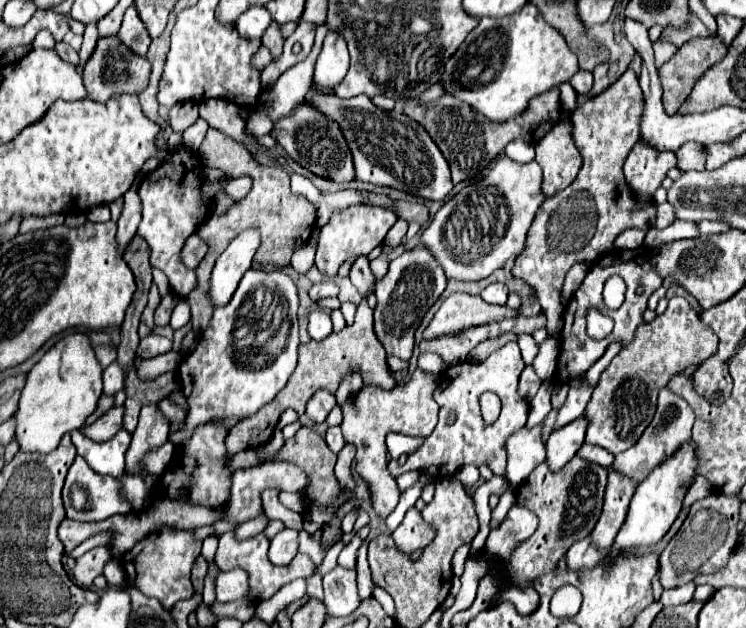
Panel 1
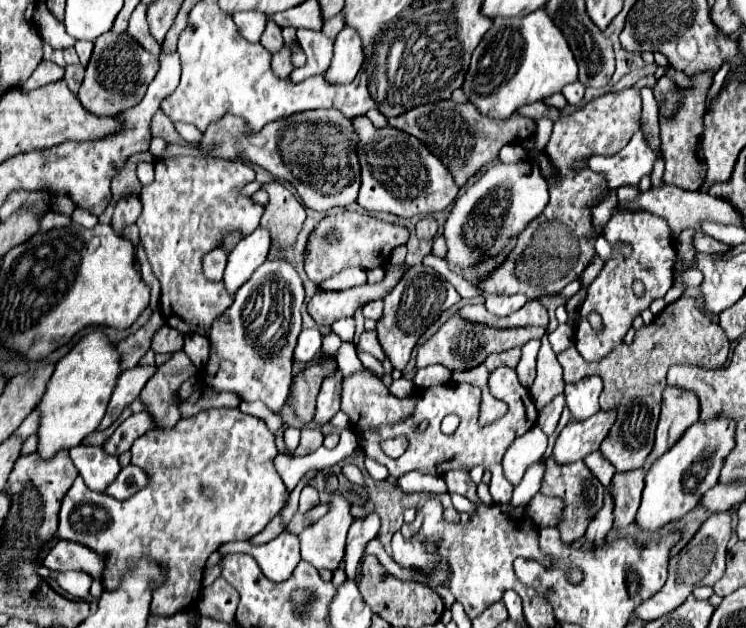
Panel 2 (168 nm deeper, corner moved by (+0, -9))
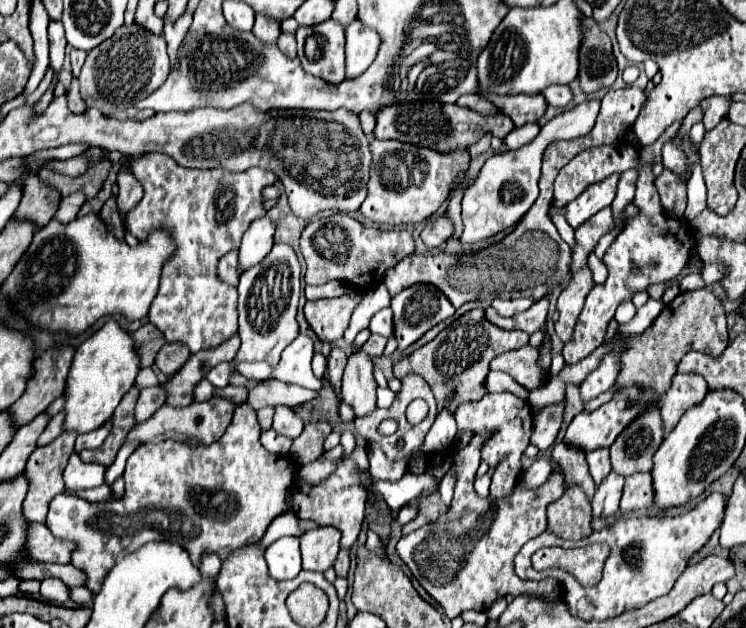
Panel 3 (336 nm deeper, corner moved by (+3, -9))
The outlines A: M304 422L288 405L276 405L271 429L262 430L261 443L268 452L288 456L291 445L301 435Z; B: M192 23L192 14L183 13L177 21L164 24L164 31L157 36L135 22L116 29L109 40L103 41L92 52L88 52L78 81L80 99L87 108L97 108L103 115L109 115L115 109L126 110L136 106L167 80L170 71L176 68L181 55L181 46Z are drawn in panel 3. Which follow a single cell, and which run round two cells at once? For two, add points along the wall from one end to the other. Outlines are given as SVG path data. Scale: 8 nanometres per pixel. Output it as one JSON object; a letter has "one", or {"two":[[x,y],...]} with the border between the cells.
{"A":{"two":[[271,428],[277,433],[285,434],[293,440]]},"B":{"two":[[162,33],[167,52],[170,70]]}}

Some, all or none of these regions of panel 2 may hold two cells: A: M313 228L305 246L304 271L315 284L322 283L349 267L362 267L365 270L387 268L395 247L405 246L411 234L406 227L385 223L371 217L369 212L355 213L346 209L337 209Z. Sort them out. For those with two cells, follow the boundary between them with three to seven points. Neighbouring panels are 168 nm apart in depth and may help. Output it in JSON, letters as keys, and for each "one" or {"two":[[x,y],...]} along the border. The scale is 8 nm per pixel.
{"A":"one"}

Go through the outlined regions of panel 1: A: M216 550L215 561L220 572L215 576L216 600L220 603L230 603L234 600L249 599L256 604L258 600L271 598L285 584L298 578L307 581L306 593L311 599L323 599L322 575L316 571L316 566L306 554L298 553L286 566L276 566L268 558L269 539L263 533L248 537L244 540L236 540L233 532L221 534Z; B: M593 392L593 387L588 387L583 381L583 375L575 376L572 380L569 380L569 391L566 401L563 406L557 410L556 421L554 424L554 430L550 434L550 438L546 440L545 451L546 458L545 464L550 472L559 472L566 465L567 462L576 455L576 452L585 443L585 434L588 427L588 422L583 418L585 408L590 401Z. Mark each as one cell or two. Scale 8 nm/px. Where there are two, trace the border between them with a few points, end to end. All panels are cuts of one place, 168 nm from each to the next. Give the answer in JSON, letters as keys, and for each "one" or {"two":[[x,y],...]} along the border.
{"A":{"two":[[220,571],[236,567],[242,568],[248,575],[250,594],[257,600]]},"B":{"two":[[582,417],[578,417],[555,429]]}}

